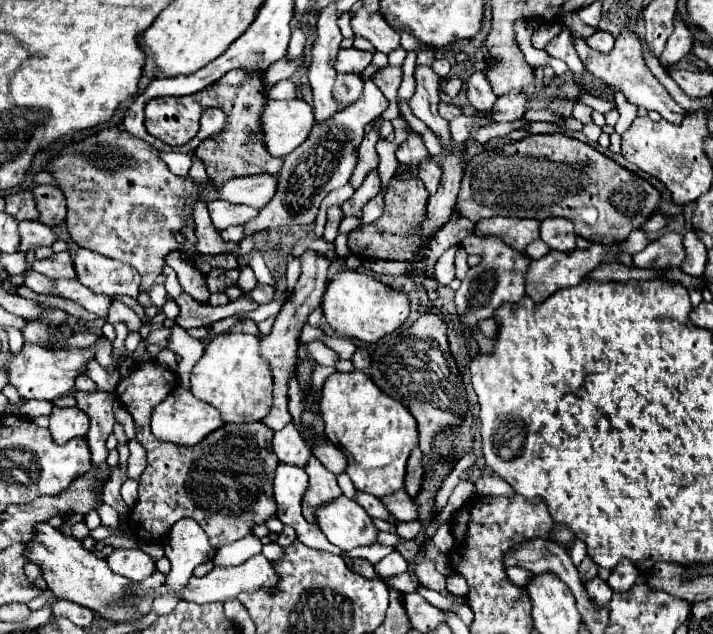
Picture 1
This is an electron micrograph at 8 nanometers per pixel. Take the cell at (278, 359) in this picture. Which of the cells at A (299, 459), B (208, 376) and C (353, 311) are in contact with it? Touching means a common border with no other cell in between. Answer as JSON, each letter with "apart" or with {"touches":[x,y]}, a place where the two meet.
{"A":{"touches":[284,427]},"B":{"touches":[272,376]},"C":{"touches":[322,295]}}

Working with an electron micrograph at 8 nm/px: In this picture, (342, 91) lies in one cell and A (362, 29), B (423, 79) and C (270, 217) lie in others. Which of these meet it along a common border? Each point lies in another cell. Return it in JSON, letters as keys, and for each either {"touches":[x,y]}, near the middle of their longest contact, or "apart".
{"A":"apart","B":"apart","C":{"touches":[361,94]}}

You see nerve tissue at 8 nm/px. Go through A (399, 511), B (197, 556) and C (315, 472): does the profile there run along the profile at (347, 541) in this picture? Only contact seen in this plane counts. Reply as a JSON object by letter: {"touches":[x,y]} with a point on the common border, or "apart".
{"A":"apart","B":"apart","C":{"touches":[323,506]}}

